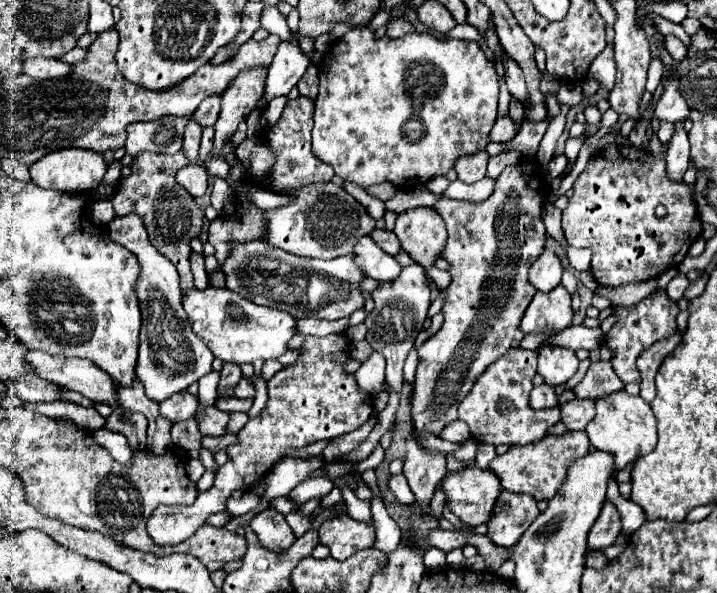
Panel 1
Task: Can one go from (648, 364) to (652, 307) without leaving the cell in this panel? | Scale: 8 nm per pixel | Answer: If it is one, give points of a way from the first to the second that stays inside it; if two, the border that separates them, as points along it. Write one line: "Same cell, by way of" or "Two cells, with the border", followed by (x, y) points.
Two cells, with the border (639, 383), (640, 372), (636, 367), (636, 359), (639, 357), (639, 354), (644, 349), (655, 345), (658, 341), (671, 337), (677, 332)

